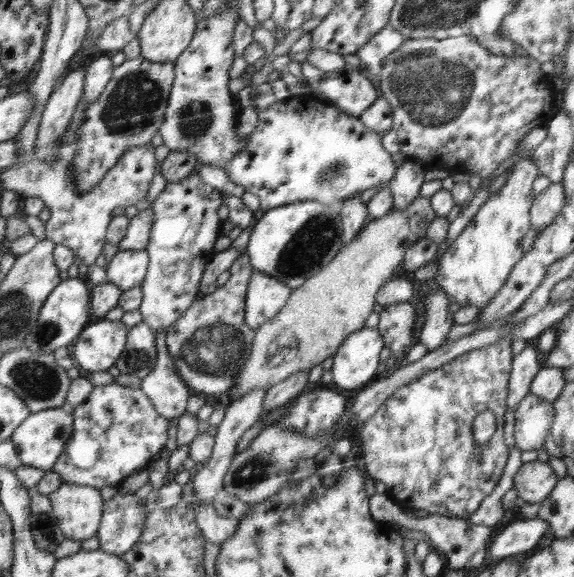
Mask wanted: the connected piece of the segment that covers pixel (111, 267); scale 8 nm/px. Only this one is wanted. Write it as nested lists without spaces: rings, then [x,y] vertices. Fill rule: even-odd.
[[[145,250],[119,251],[105,267],[108,282],[119,286],[122,291],[140,286],[149,265]]]

